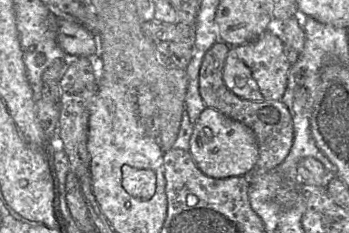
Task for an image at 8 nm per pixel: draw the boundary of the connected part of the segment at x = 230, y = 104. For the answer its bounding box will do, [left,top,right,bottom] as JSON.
[199,42,294,173]

